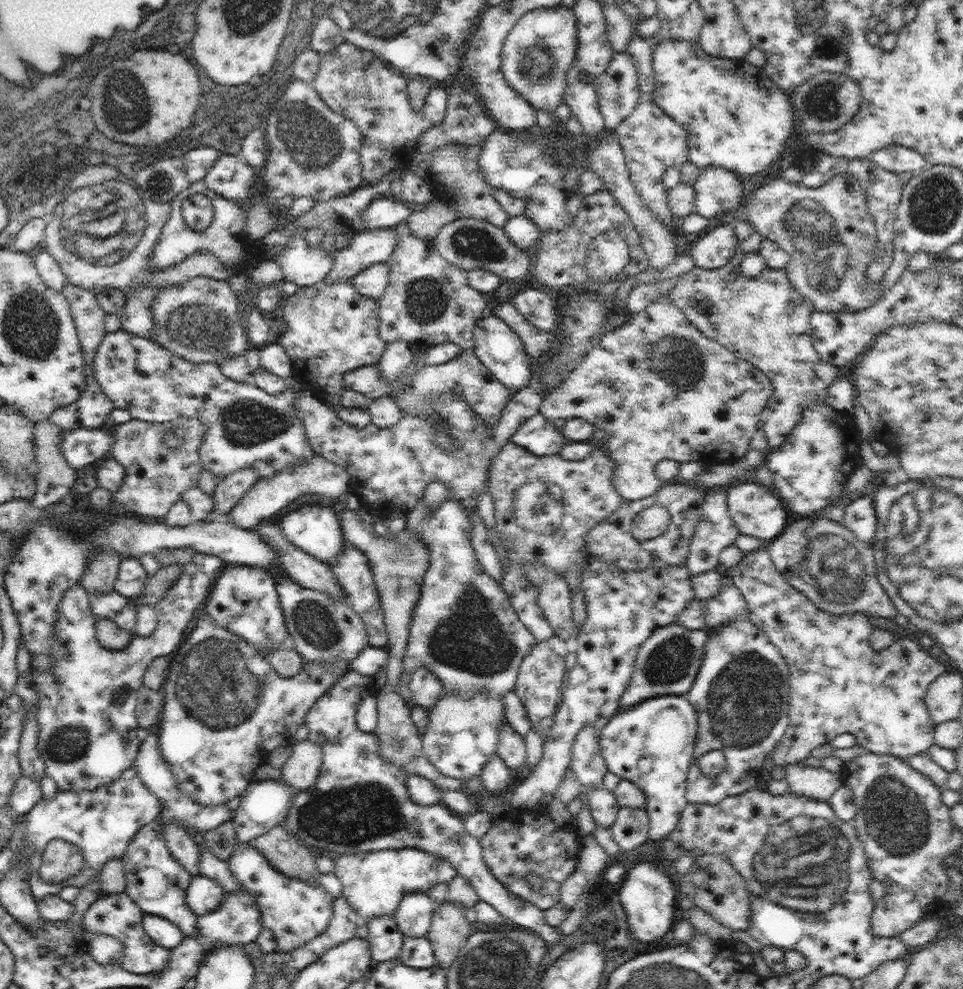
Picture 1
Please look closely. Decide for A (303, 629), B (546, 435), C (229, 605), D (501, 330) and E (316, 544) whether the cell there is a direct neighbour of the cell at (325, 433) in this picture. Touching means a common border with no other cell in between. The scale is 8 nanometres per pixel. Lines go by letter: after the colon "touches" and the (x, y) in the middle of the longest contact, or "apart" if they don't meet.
A: apart
B: touches (523, 423)
C: apart
D: touches (527, 383)
E: apart

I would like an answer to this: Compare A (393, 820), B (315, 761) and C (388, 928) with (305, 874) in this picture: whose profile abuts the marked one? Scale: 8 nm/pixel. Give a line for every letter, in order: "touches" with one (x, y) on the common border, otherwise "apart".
A: touches (293, 835)
B: apart
C: apart

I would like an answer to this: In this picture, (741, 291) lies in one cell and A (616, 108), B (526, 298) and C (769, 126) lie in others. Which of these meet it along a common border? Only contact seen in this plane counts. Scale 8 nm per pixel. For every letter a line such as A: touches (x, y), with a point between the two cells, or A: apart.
A: apart
B: apart
C: apart

